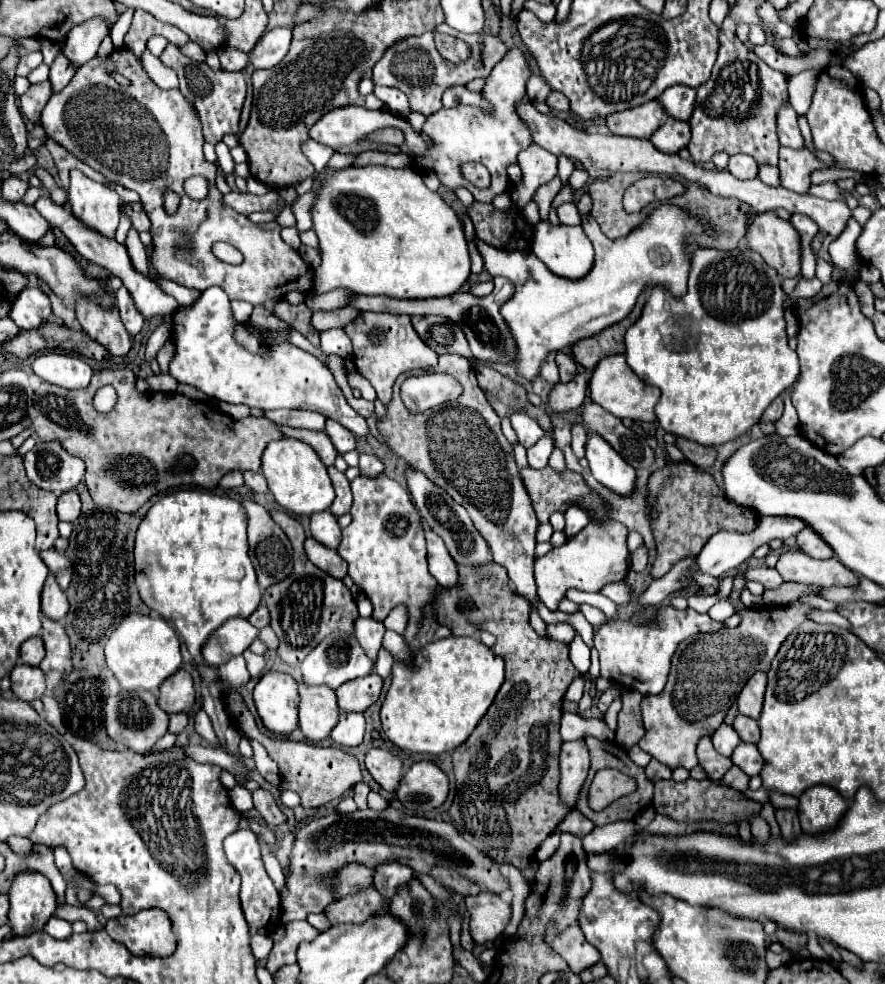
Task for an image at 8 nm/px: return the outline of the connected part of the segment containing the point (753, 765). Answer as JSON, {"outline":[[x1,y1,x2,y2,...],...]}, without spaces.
{"outline":[[740,742,732,754,732,762,744,770,748,776,756,776,760,774,762,770,762,756,756,748,756,744,746,744,746,742]]}

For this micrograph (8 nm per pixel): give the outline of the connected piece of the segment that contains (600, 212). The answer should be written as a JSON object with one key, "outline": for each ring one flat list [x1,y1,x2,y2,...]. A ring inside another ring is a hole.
{"outline":[[614,172,614,176,594,180,592,184,588,184,586,192,592,198,590,214,600,224,602,232,608,238,616,240,626,236,632,228,636,228,646,218,648,212,628,214,622,206,624,190,645,176,646,174,642,172]]}

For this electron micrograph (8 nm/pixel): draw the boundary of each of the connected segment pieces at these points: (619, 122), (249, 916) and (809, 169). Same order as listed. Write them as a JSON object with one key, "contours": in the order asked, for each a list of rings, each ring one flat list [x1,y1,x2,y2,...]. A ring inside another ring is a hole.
{"contours":[[[650,100,650,104,630,108,614,116,606,116,606,126,612,134,618,134,618,136,650,138,650,134,664,122,664,118,666,114,662,106,656,100]],[[248,827,239,828,238,831,229,835,223,842,223,849,238,874,242,876,242,890,240,890,240,900,242,900,242,910,246,916,246,922,250,926,250,934,264,934,270,936,274,930,280,926,280,900,278,892,268,878,264,870,264,862,260,853,259,843,256,835]],[[806,146,800,150,780,148,780,180,782,180,782,186,792,192,806,194,810,174,822,168,828,168,828,164,824,164,816,156,816,152,808,150]]]}

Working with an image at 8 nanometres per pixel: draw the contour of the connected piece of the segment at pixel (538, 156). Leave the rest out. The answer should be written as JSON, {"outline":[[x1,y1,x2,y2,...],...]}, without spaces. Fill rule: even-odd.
{"outline":[[532,144,528,150,522,150,518,154,518,164,522,168,524,174,524,182,518,194,510,194,514,204,518,208,526,206,532,200,532,194,536,192,538,186,546,184,548,180,552,180,558,172,558,158,550,152,546,152,544,148,538,148,538,144]]}

